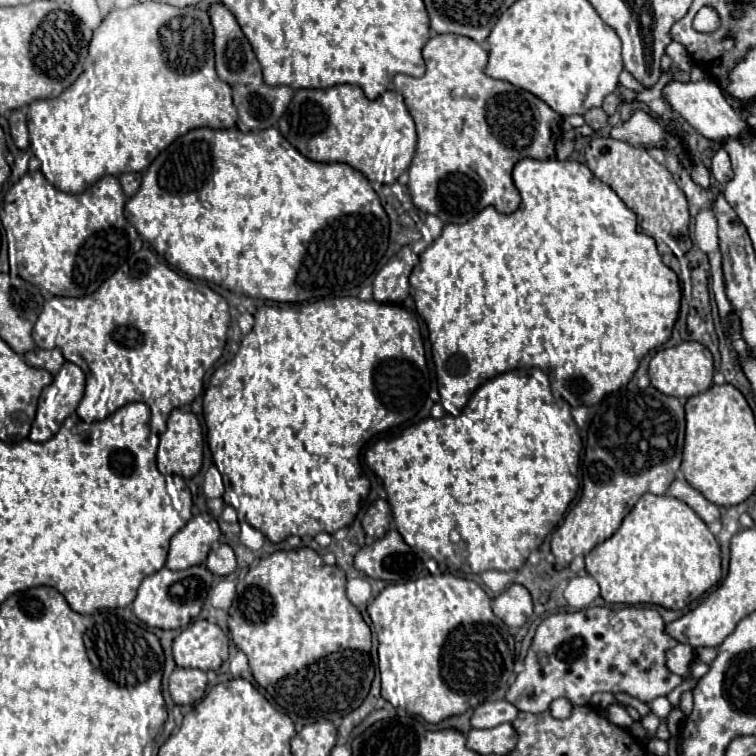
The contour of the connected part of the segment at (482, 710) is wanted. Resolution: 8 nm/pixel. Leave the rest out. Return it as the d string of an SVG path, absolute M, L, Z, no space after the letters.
M507 700L483 702L481 706L475 708L471 716L471 726L473 728L495 728L503 722L513 722L515 716L517 716L517 708L509 704Z

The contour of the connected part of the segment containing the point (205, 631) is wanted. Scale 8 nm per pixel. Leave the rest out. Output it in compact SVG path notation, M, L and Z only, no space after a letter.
M207 620L191 622L173 640L173 658L177 666L217 670L229 656L227 634Z

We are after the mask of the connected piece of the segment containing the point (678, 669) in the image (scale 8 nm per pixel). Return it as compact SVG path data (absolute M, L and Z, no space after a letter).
M677 644L675 648L667 650L667 668L673 674L679 674L683 680L691 678L691 664L693 664L693 650L687 644Z

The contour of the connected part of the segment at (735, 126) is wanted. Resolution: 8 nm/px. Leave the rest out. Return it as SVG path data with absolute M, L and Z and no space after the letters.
M669 80L663 86L663 100L675 110L679 112L697 132L701 132L705 138L709 140L719 140L725 142L725 138L729 136L739 136L741 132L747 130L745 120L741 118L741 114L737 114L735 108L729 106L729 102L725 100L725 96L721 94L721 88L715 80L699 80L699 82L681 82L681 80Z

